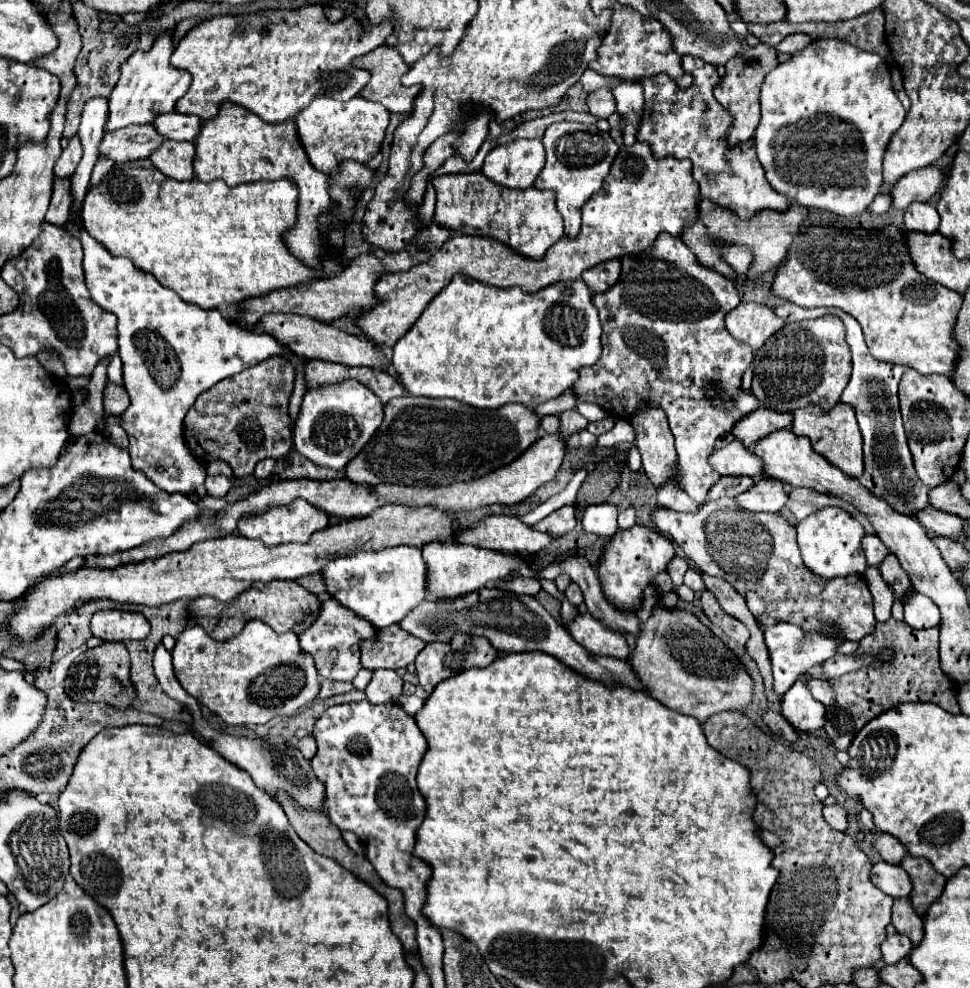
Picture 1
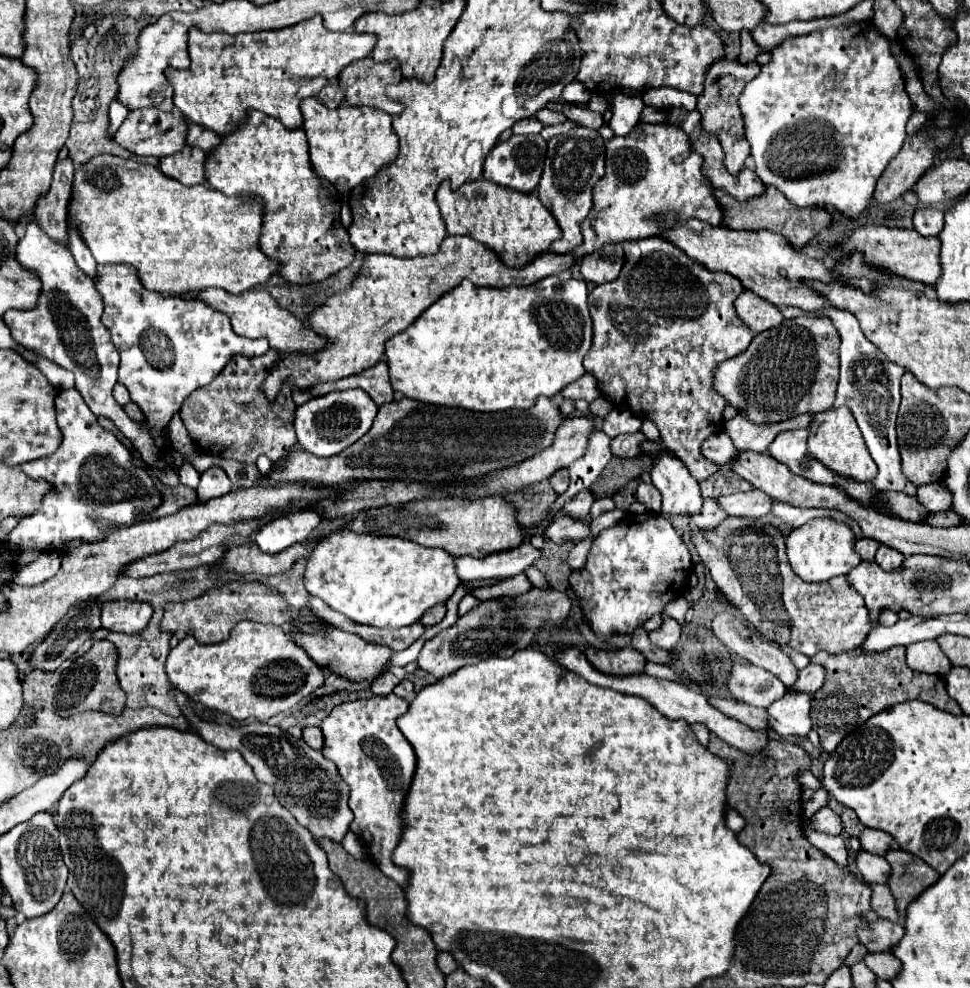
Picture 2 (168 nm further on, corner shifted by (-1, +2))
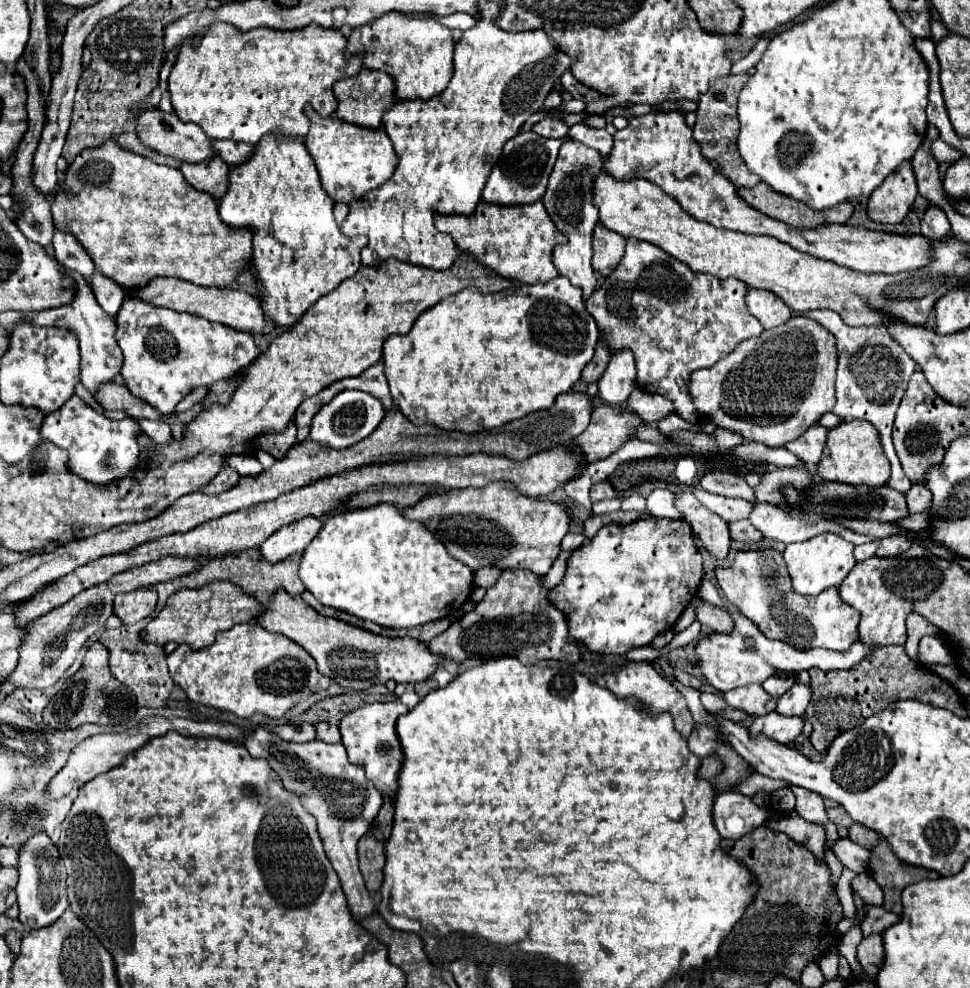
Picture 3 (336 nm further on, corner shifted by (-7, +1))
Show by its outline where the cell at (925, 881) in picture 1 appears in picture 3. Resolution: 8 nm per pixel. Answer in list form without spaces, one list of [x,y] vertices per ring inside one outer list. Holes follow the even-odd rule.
[[[880,838],[878,844],[870,850],[868,872],[878,882],[878,886],[884,890],[884,908],[894,914],[902,912],[900,894],[908,884],[938,878],[938,872],[902,864],[892,854],[892,850],[884,838]]]

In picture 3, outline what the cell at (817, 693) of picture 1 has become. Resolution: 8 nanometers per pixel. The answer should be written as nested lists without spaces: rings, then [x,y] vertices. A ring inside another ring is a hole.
[[[698,598],[694,612],[696,612],[696,620],[698,620],[700,624],[710,626],[710,628],[716,630],[716,632],[724,632],[724,630],[730,632],[730,630],[732,630],[732,620],[730,620],[730,616],[728,616],[722,608],[712,606],[710,602],[706,602],[706,600],[702,600],[702,598]]]

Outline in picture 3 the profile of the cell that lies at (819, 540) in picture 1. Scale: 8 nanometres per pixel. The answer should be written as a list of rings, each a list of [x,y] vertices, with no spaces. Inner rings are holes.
[[[830,532],[818,534],[806,542],[786,546],[782,556],[786,560],[786,568],[788,568],[788,574],[792,578],[792,588],[798,594],[816,596],[830,586],[840,586],[856,562],[852,550],[854,550],[854,544],[850,544],[844,538],[830,534]]]

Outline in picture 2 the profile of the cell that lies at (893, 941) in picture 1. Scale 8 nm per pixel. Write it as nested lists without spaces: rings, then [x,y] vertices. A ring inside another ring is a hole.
[[[878,919],[876,923],[868,923],[868,927],[858,931],[858,937],[868,951],[890,951],[904,937],[904,927],[900,923],[892,923],[886,919]]]

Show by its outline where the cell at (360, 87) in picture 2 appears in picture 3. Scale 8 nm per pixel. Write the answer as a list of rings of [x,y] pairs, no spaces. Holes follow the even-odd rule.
[[[362,68],[358,76],[344,78],[334,84],[334,96],[338,98],[336,118],[346,120],[350,124],[362,124],[364,128],[380,128],[382,126],[382,114],[386,108],[394,104],[394,82],[386,72],[370,72],[368,68]]]

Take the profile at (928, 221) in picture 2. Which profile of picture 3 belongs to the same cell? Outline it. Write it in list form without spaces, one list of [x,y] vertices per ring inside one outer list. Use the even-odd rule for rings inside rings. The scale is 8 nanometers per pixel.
[[[930,206],[922,218],[922,236],[928,240],[940,240],[950,230],[946,212],[938,206]]]

